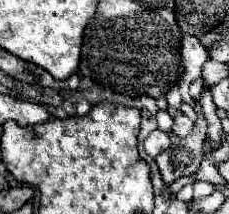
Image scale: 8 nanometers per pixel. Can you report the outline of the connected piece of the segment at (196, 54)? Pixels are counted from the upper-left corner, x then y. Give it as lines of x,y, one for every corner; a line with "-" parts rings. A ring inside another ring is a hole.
183,35
181,37
181,57
183,57
183,77
179,77
179,91
181,91
183,101
193,105
191,95
189,95
189,83
201,77
201,67
205,61
209,61
207,49
203,49
197,37

